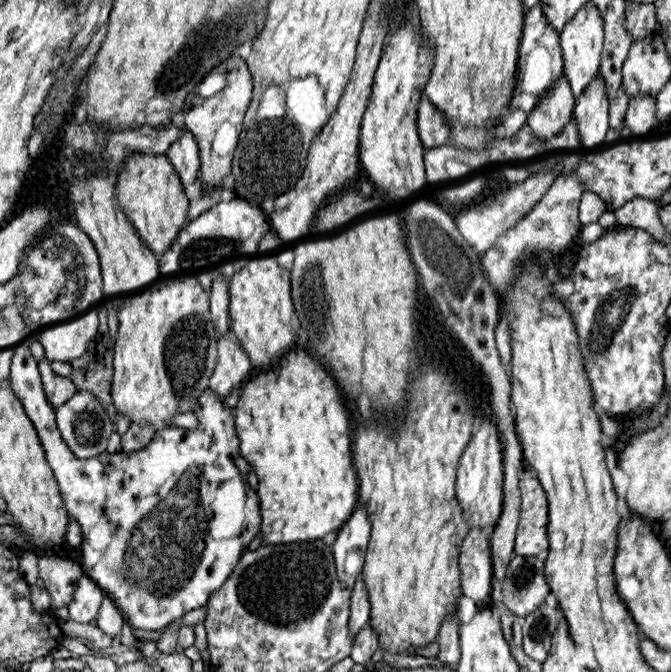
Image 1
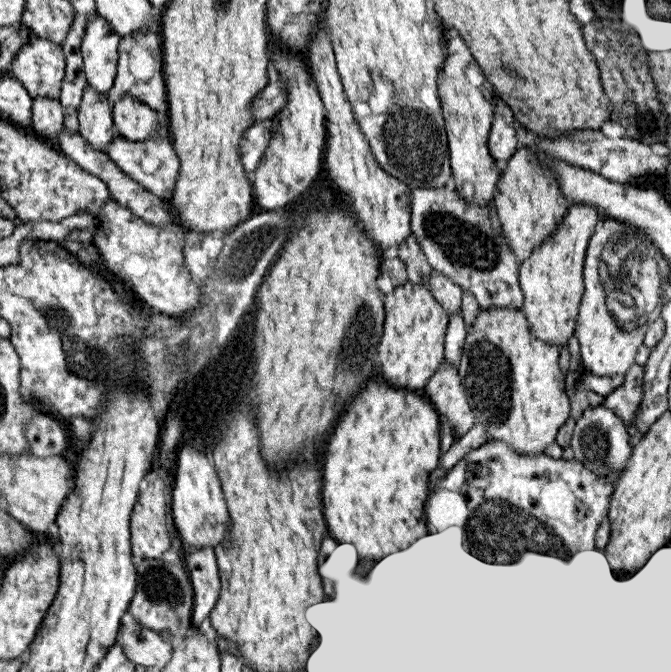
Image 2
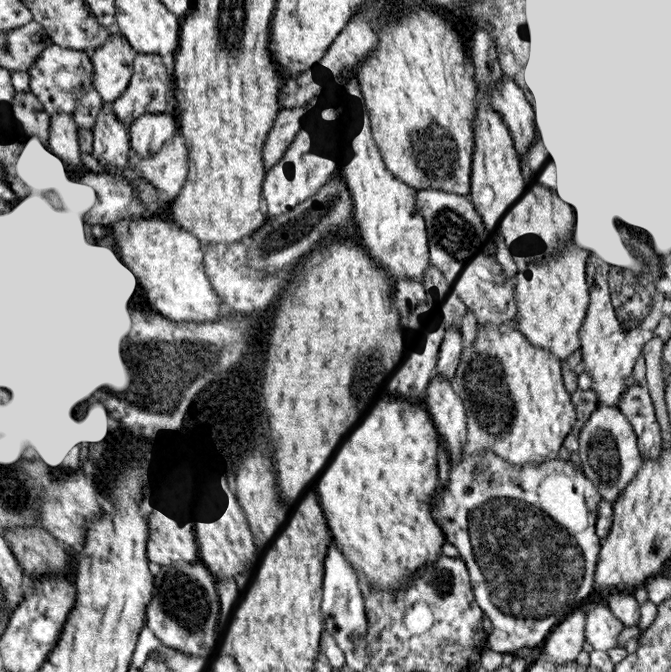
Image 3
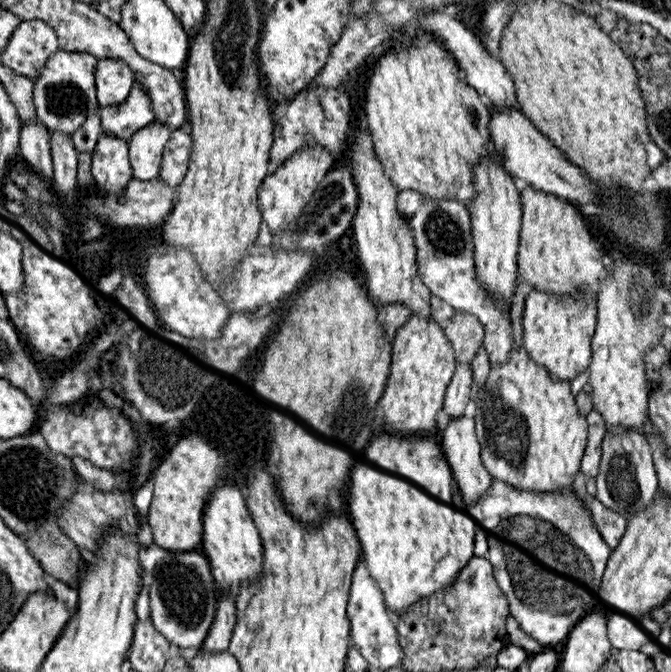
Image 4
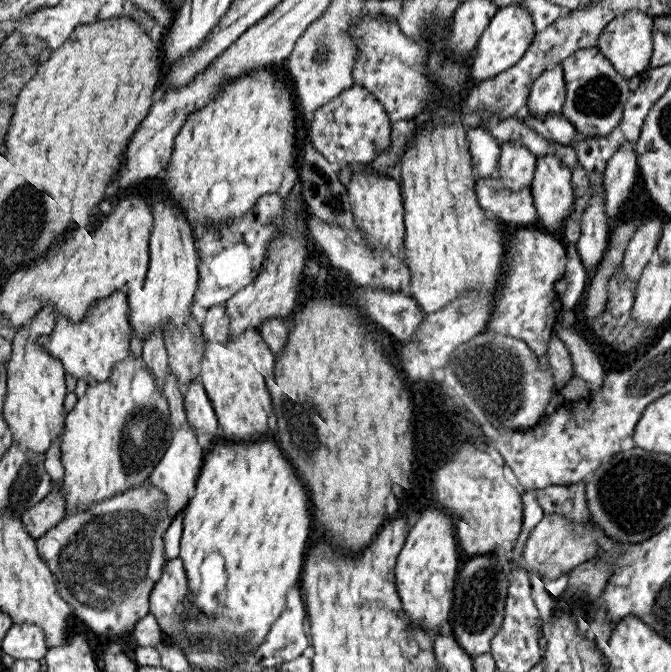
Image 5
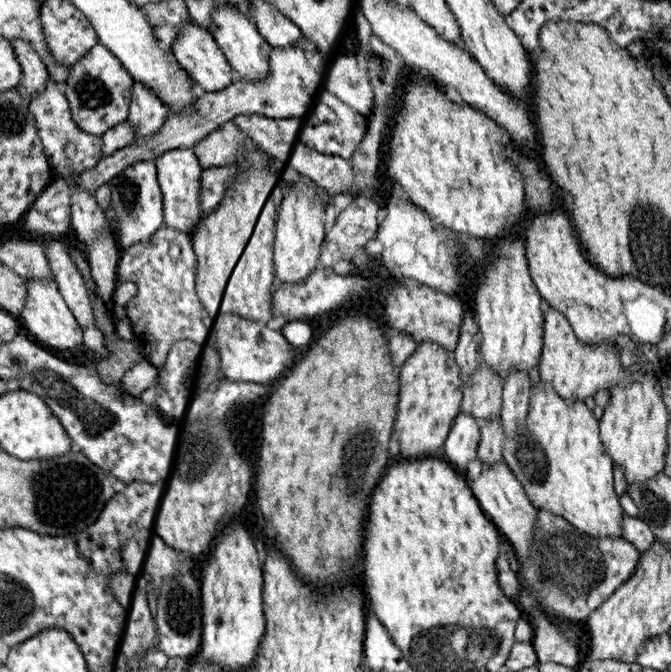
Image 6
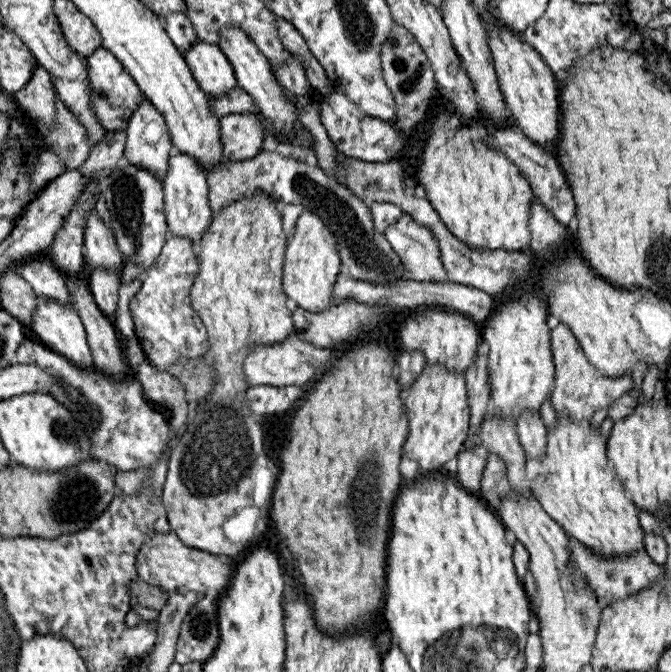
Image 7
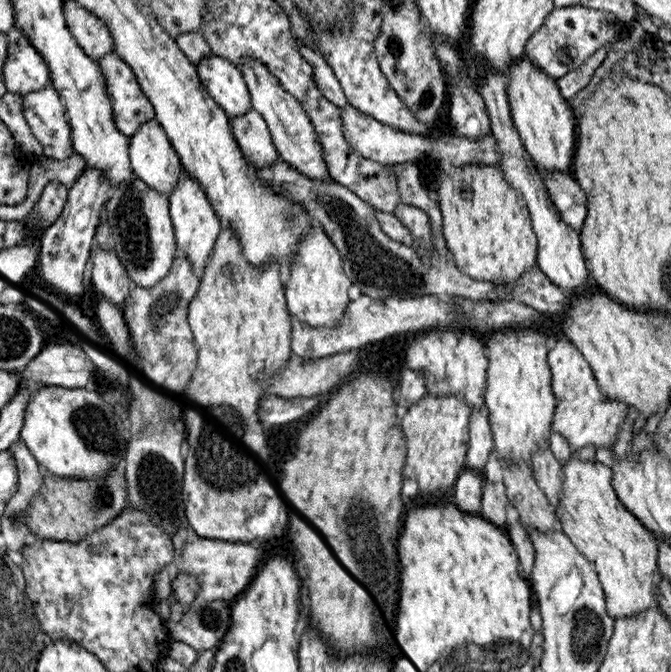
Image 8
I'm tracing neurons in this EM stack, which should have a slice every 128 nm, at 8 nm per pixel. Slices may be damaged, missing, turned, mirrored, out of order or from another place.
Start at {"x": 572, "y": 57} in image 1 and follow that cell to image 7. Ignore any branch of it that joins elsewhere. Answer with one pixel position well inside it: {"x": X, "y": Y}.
{"x": 148, "y": 144}

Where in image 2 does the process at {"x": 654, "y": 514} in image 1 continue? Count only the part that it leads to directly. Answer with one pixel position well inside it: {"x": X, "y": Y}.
{"x": 36, "y": 489}

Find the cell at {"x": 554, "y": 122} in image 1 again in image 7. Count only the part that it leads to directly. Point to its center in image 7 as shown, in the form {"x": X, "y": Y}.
{"x": 186, "y": 186}

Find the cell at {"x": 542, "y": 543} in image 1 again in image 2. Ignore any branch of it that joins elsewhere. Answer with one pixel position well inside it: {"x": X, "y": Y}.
{"x": 151, "y": 537}

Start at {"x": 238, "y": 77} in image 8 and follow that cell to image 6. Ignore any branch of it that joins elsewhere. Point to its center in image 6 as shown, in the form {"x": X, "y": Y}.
{"x": 196, "y": 49}

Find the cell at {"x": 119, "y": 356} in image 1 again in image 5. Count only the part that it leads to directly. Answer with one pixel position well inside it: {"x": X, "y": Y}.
{"x": 119, "y": 428}

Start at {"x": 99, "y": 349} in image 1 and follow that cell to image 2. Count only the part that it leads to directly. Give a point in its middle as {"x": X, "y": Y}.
{"x": 581, "y": 398}

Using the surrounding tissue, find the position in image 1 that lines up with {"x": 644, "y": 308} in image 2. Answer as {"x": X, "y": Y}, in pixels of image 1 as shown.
{"x": 30, "y": 321}

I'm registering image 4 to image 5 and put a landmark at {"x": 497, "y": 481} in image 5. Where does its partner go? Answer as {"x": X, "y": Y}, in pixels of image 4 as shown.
{"x": 186, "y": 467}

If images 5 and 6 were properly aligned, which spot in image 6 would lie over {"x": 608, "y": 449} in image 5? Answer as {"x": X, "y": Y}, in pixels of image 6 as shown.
{"x": 74, "y": 446}

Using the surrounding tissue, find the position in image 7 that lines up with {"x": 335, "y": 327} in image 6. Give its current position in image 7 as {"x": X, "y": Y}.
{"x": 341, "y": 329}

